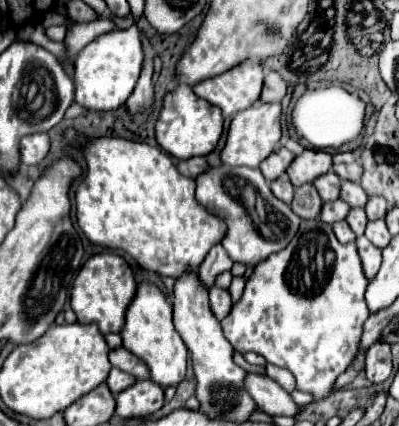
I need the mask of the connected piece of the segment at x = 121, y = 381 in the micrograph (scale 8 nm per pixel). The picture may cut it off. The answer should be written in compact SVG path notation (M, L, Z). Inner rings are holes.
M112 368L112 370L110 370L110 374L108 374L108 380L106 380L108 388L110 388L114 394L122 392L124 388L132 386L134 382L136 382L136 380L134 380L134 376L130 376L130 374L126 374L126 372L118 370L118 368Z

